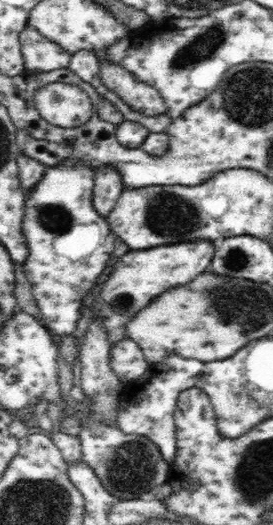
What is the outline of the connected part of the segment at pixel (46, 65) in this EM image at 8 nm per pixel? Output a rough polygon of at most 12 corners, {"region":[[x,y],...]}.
{"region":[[25,24],[17,39],[24,73],[69,66],[72,54]]}

